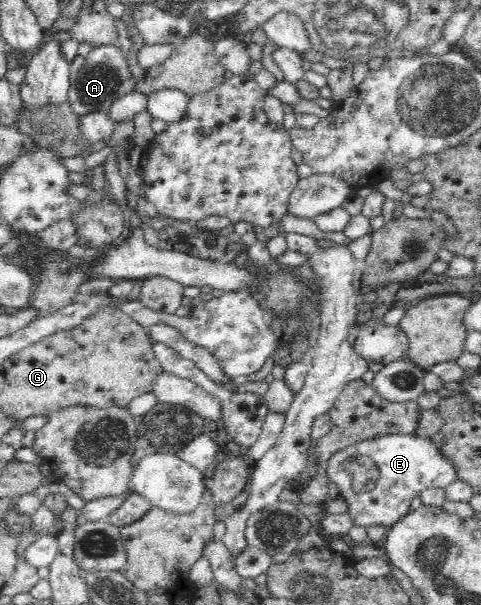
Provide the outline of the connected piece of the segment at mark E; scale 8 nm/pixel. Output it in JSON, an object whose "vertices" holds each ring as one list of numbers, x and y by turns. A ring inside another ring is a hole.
{"vertices":[[381,433,373,437,345,445,337,449,327,460,327,478,337,484,340,497,348,504,347,514,354,519,355,526,371,527,383,525,390,528,403,516,409,514,411,502,427,488,445,489,457,480,455,469,447,458,440,453,440,447,431,437,419,436,416,433],[367,456,379,468,379,478,373,488,361,488,353,484,355,458]]}

